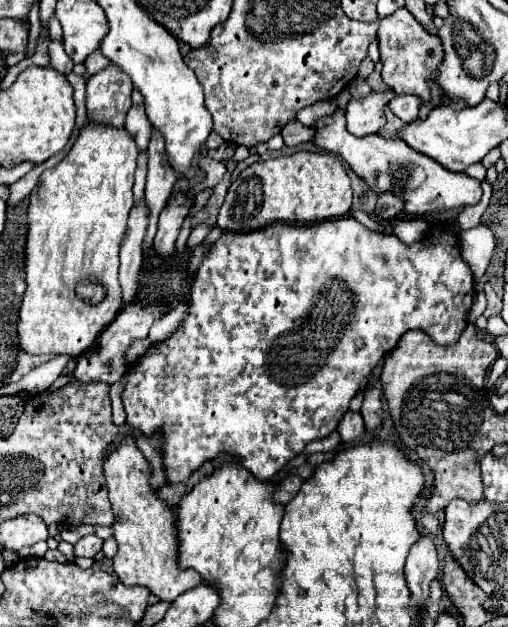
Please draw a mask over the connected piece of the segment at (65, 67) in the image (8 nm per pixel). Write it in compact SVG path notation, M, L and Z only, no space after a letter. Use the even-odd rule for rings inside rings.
M51 41L51 43L49 43L49 61L51 61L51 67L57 69L57 71L63 73L63 75L71 73L73 65L75 65L75 63L71 61L71 57L65 53L63 43L59 43L59 41Z

